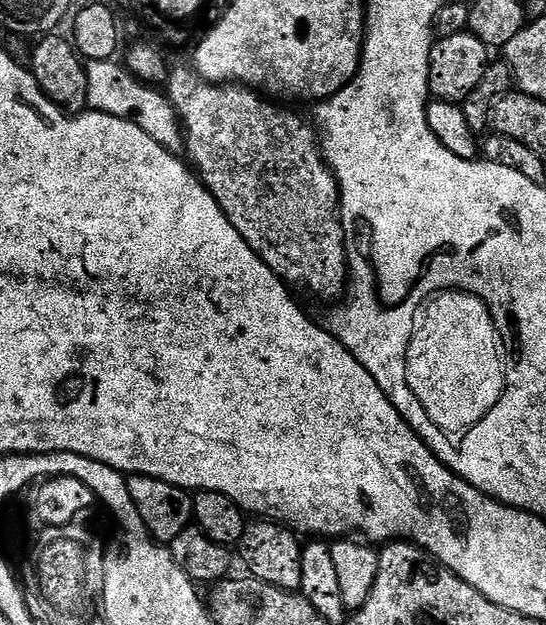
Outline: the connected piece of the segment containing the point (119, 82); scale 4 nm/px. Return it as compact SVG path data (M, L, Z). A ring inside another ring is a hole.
M111 60L91 62L87 65L89 109L100 114L116 116L120 120L128 120L144 128L144 132L148 132L148 136L152 136L152 140L160 143L165 150L181 151L184 146L182 124L169 97L161 89L135 78L125 65L117 66L116 63L117 61Z

